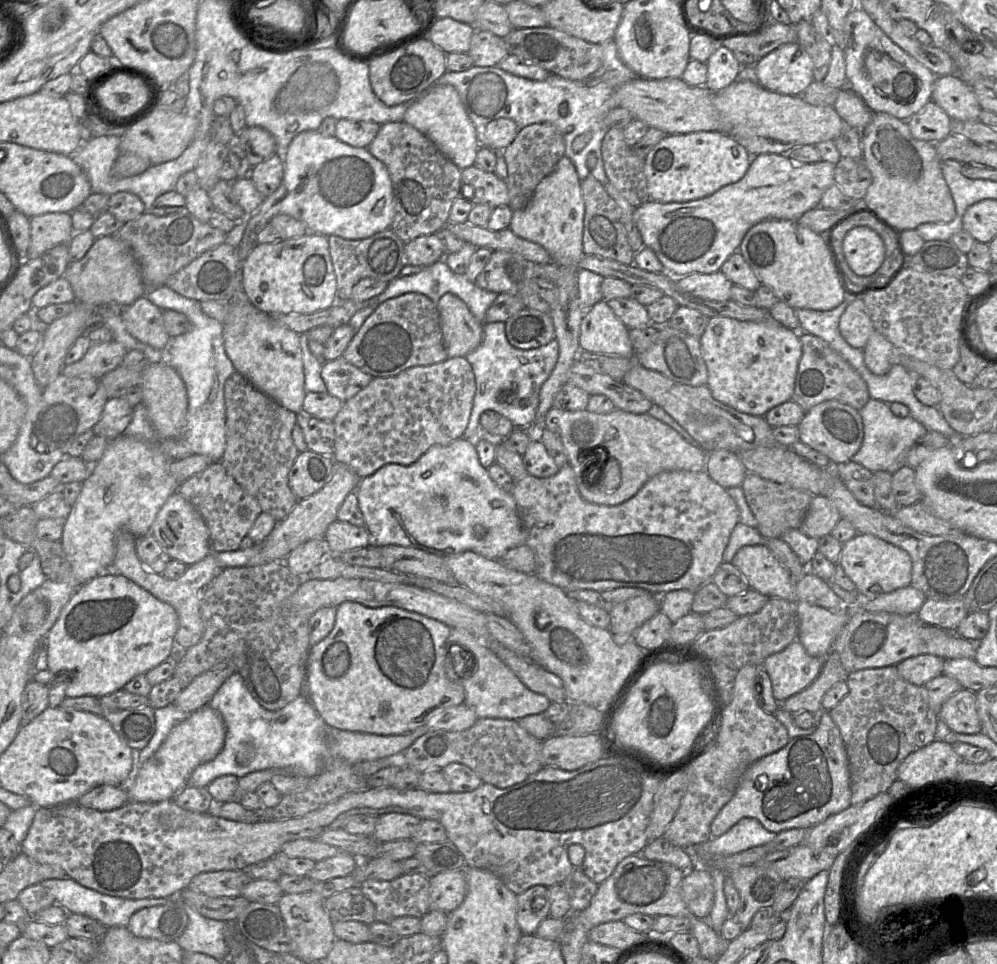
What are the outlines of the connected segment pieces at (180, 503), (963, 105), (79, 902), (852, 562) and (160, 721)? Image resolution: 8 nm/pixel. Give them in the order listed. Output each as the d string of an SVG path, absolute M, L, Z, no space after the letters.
M178 491L173 493L158 511L150 533L171 560L187 566L195 564L212 552L209 529L200 513Z
M959 74L937 76L933 83L931 100L951 119L979 120L981 106L972 86Z
M71 878L46 879L42 881L42 886L46 887L53 894L58 905L68 913L81 914L101 922L105 927L128 925L131 916L142 908L163 905L168 898L143 898L128 899L123 897L102 894L94 889L82 886Z
M857 534L845 542L838 564L855 584L862 600L873 600L911 584L912 561L908 553L871 534Z
M174 704L155 709L155 733L144 749L134 751L134 769L146 762L164 742L170 730L186 720L191 713L180 710Z

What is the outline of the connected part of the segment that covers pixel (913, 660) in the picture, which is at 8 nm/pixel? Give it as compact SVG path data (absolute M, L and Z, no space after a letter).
M931 654L908 658L896 665L899 675L907 682L924 686L928 681L942 675L944 659Z

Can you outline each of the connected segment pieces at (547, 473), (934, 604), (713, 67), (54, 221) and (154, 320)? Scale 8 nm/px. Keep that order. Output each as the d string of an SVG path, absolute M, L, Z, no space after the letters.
M532 425L521 428L531 434L531 442L528 444L525 453L522 455L523 464L528 474L538 478L548 478L555 475L560 467L549 455L545 445L539 440L539 432L534 434Z
M926 599L917 612L922 622L953 632L967 615L963 599Z
M717 45L706 65L705 87L711 92L719 92L728 87L737 79L742 68L734 54L723 45Z
M51 212L29 218L30 245L25 259L34 260L60 244L69 244L74 230L71 214Z
M146 296L121 309L121 318L128 333L142 343L167 351L171 341L164 323L163 310L152 304Z

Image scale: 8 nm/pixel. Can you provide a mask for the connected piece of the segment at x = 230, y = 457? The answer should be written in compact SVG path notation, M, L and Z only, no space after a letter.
M237 371L226 380L224 397L226 448L220 462L243 490L257 499L262 512L281 521L298 501L288 483L289 470L300 453L292 439L297 414L256 389Z

